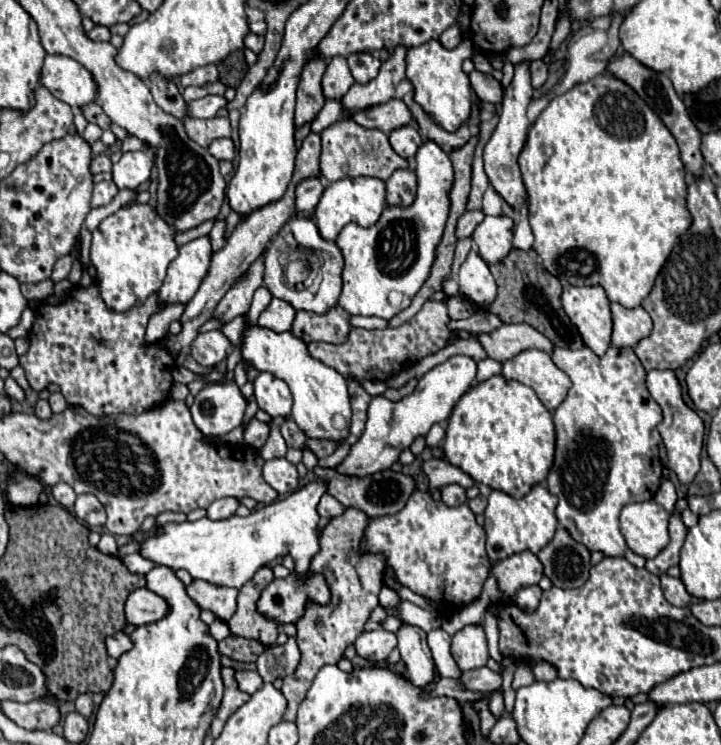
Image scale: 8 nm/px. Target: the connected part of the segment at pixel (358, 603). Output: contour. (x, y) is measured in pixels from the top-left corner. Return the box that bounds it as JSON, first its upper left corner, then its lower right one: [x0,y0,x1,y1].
[283,508,387,722]

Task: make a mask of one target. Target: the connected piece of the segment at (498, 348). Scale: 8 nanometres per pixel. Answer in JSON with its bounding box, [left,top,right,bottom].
[479,324,553,362]

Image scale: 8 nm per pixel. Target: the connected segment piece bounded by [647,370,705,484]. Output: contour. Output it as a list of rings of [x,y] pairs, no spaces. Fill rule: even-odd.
[[[651,370],[647,374],[647,388],[649,388],[649,394],[653,396],[653,400],[663,410],[663,420],[659,424],[659,434],[661,434],[663,444],[667,448],[667,458],[669,458],[667,468],[677,474],[681,484],[689,484],[695,478],[695,474],[699,472],[699,458],[701,458],[703,436],[705,436],[703,420],[697,416],[695,410],[691,410],[683,402],[681,384],[679,384],[673,370]]]

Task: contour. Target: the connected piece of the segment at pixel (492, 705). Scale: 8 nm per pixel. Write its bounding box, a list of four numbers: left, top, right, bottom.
[489,692,505,718]

